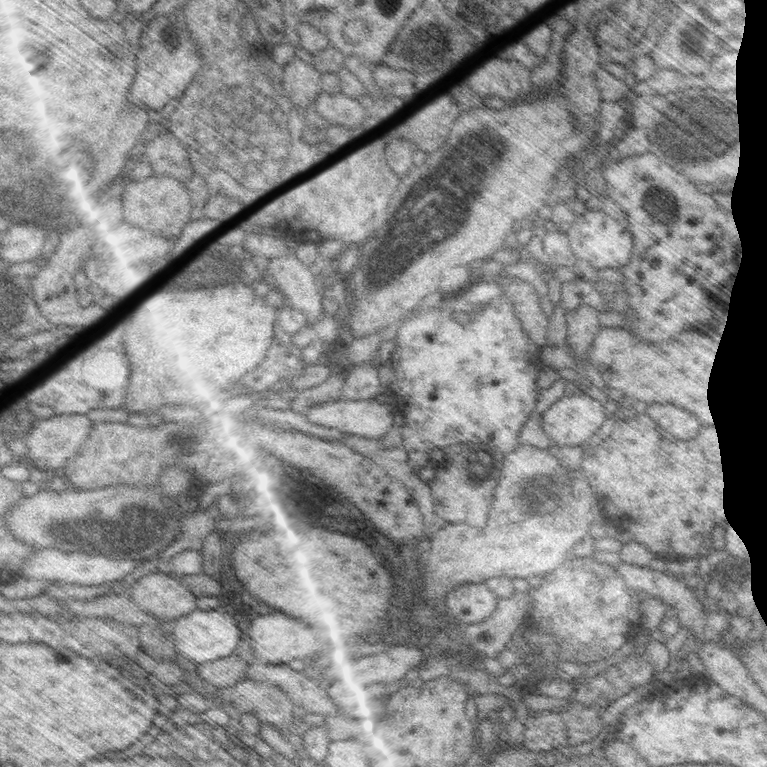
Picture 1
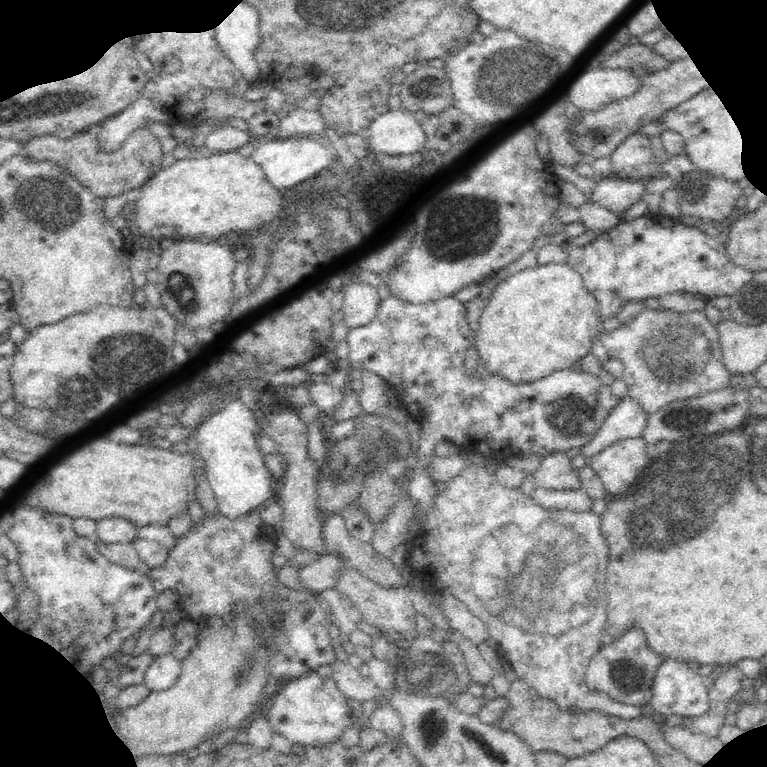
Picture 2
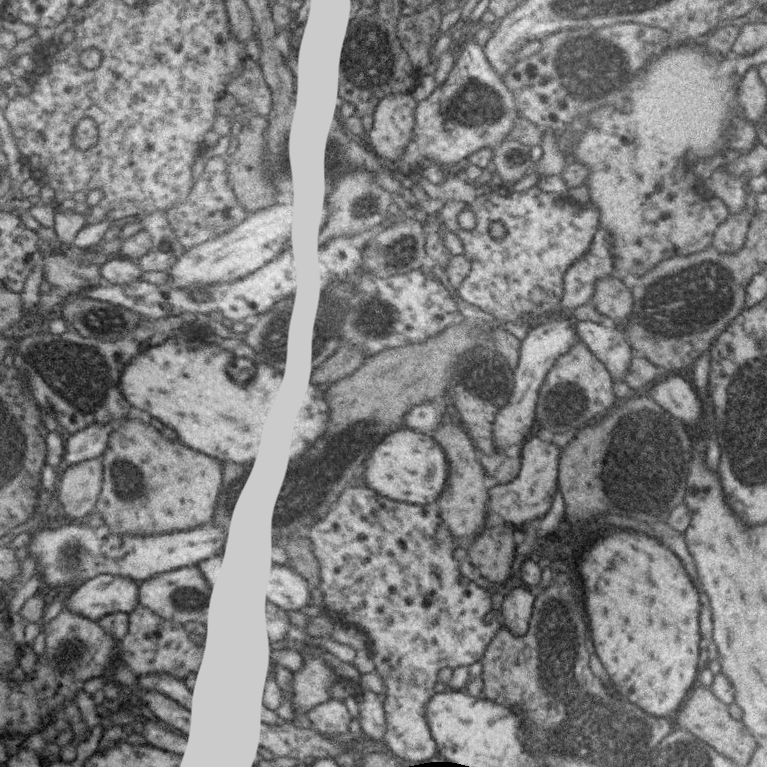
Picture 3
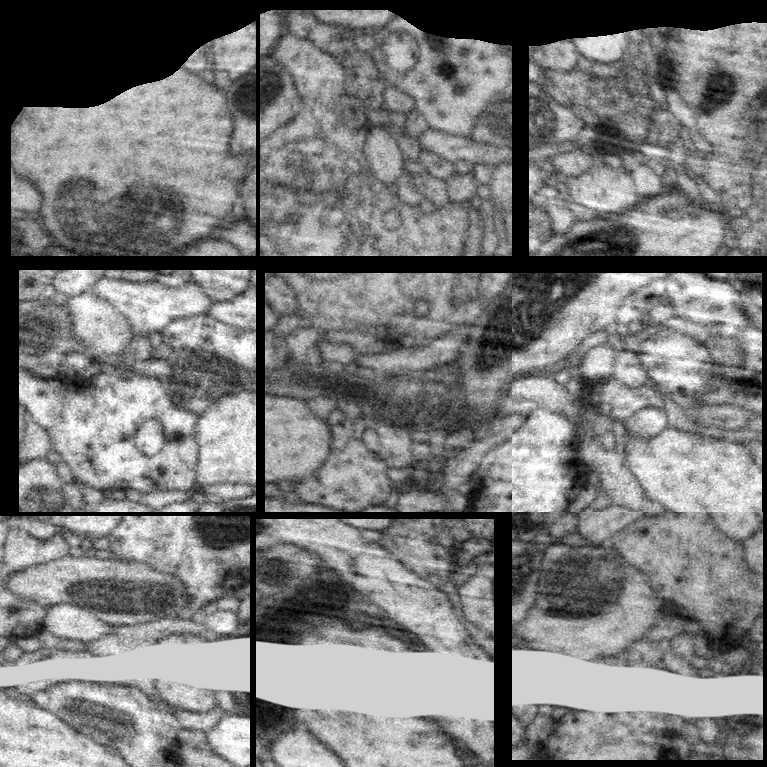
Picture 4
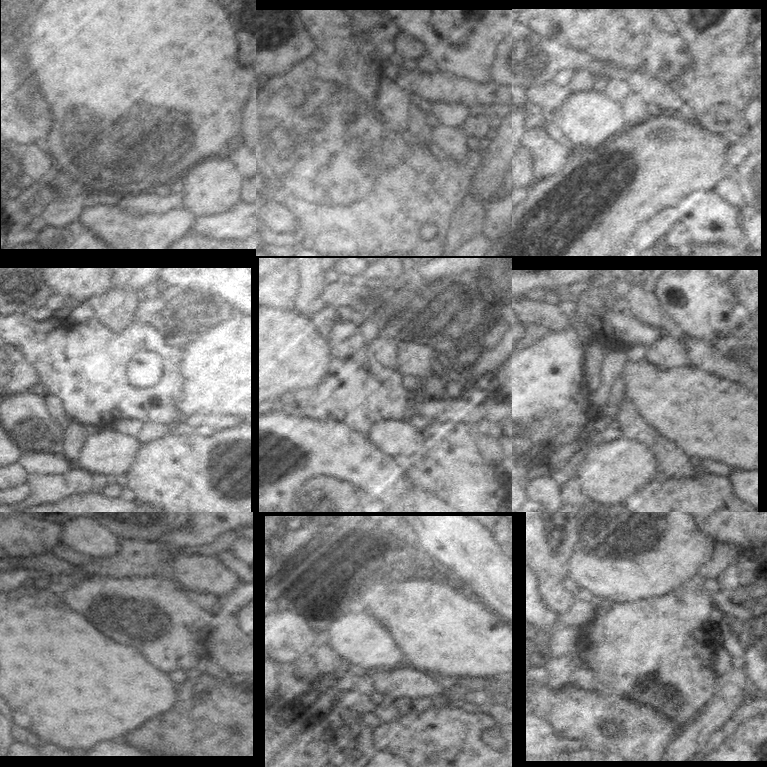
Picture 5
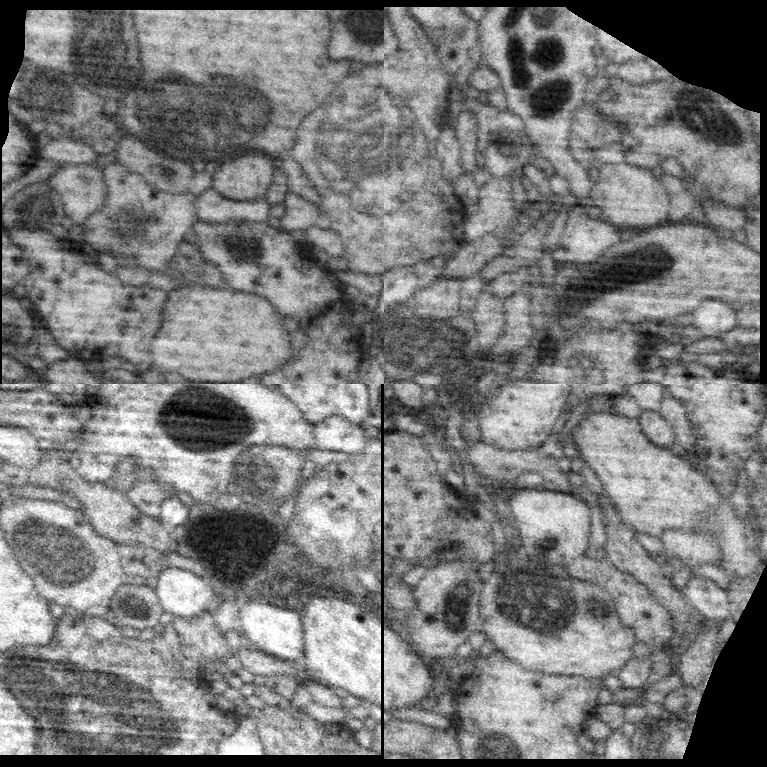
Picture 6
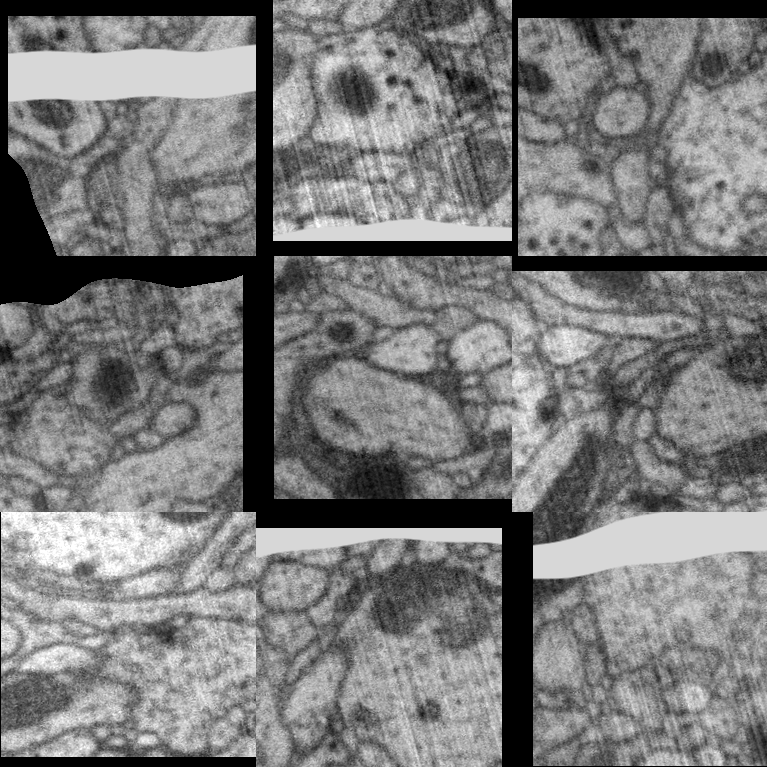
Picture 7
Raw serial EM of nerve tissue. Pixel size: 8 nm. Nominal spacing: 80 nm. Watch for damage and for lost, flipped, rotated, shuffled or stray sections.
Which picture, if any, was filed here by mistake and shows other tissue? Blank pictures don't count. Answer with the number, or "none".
3

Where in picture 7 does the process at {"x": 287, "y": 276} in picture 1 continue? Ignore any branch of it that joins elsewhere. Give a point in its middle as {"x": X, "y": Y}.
{"x": 674, "y": 478}

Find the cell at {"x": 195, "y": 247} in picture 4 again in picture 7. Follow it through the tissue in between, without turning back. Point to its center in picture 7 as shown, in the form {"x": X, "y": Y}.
{"x": 286, "y": 585}

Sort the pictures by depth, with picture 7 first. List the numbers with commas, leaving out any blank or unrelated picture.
7, 1, 4, 5, 6, 2

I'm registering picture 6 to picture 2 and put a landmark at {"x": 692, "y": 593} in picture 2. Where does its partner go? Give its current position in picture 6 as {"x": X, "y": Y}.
{"x": 270, "y": 40}

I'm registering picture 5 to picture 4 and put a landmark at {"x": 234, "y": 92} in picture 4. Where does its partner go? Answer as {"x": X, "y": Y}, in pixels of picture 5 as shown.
{"x": 234, "y": 11}

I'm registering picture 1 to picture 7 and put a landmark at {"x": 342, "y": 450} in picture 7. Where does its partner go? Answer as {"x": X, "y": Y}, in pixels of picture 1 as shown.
{"x": 343, "y": 527}

